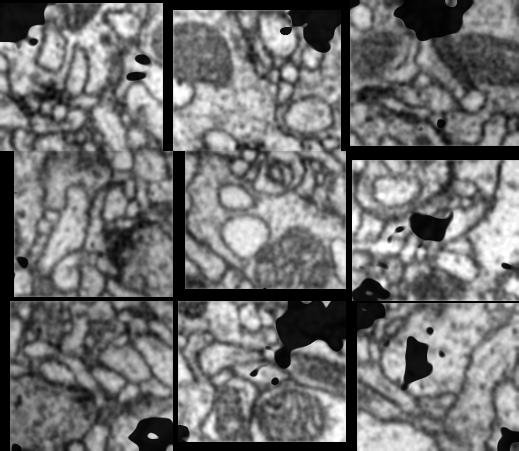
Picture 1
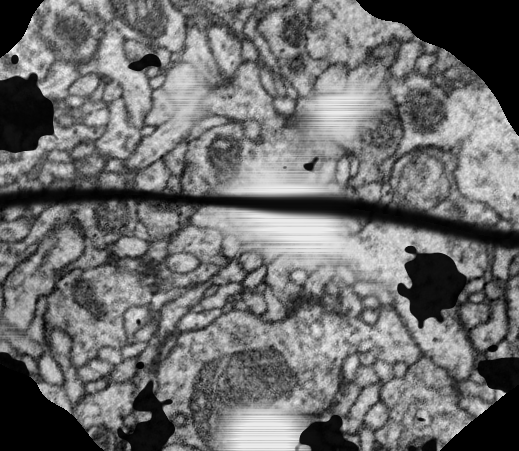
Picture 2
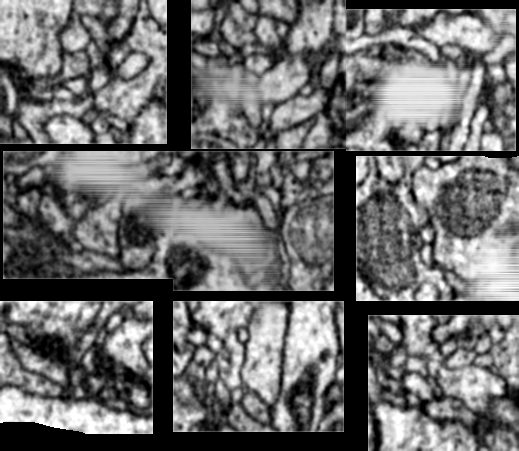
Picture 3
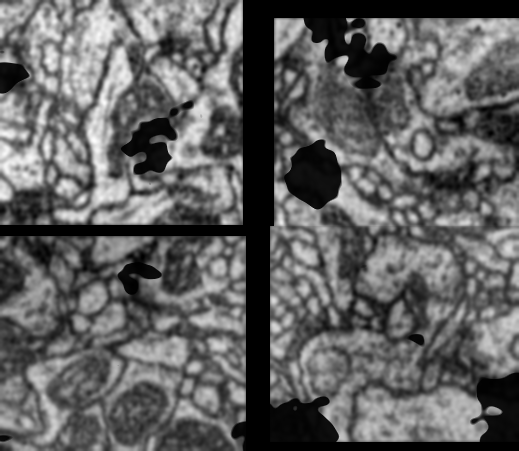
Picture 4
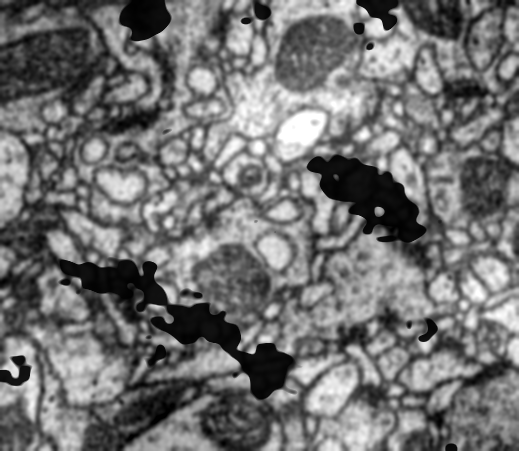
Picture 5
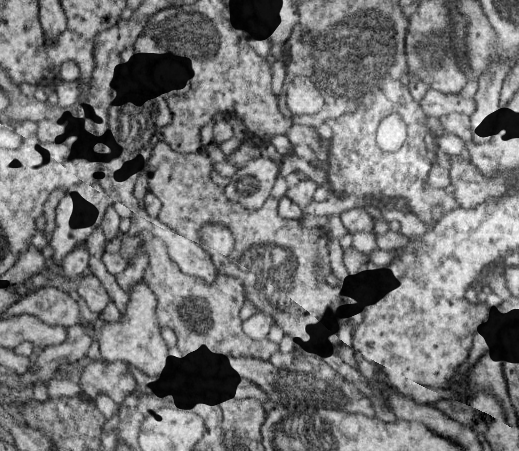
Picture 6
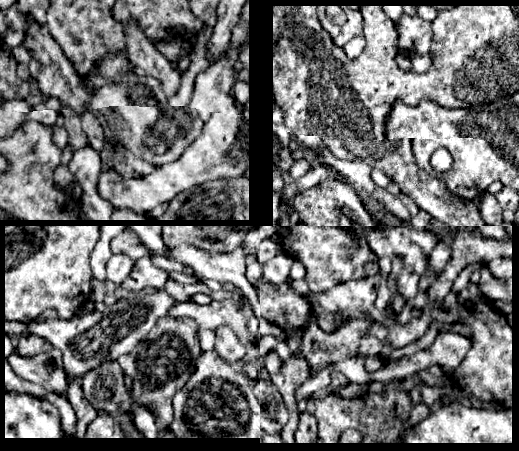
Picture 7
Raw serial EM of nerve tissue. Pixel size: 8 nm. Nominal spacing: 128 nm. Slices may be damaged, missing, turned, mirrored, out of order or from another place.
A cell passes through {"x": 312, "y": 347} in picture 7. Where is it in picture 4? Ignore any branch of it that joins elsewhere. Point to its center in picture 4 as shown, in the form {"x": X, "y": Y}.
{"x": 343, "y": 242}

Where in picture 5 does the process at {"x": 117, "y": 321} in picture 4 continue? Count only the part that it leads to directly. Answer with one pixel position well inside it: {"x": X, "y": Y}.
{"x": 443, "y": 289}

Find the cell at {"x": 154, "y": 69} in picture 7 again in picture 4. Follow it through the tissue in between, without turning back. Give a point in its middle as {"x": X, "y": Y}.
{"x": 182, "y": 89}

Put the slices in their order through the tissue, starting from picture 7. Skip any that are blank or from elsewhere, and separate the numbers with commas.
7, 4, 3, 2, 6, 1, 5

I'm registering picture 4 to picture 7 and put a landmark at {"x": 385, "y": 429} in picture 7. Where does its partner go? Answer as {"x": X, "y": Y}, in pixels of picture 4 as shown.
{"x": 383, "y": 410}

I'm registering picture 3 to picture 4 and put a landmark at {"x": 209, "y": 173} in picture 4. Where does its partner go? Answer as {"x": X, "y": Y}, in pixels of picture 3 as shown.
{"x": 403, "y": 49}

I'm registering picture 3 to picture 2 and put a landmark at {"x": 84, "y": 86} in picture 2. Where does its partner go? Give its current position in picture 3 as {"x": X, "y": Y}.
{"x": 215, "y": 70}

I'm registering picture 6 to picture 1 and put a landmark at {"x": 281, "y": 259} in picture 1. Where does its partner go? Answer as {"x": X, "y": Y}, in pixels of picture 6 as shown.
{"x": 257, "y": 264}

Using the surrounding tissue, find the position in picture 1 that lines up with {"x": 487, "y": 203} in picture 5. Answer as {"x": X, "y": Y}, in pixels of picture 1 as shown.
{"x": 45, "y": 199}

